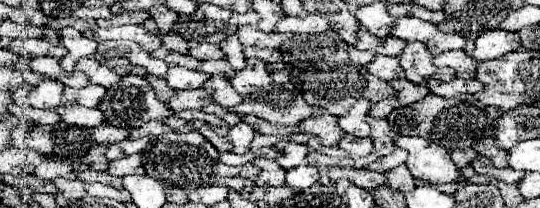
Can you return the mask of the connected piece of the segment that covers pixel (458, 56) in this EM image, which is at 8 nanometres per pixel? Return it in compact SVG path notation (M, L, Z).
M445 51L433 59L433 65L453 69L455 77L459 77L459 79L473 79L477 61L467 57L467 53L463 53L463 51Z

